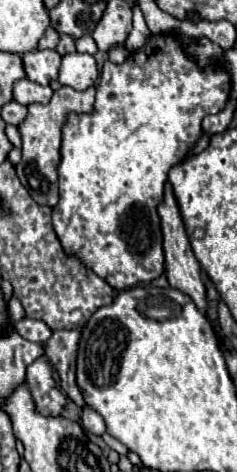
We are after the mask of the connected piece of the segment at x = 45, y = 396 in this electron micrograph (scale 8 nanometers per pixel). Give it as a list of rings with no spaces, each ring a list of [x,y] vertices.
[[[43,355],[27,369],[27,383],[31,387],[35,407],[41,415],[57,417],[67,405],[67,397],[61,393],[61,389],[55,385],[53,379],[53,367],[49,365],[49,359]]]

